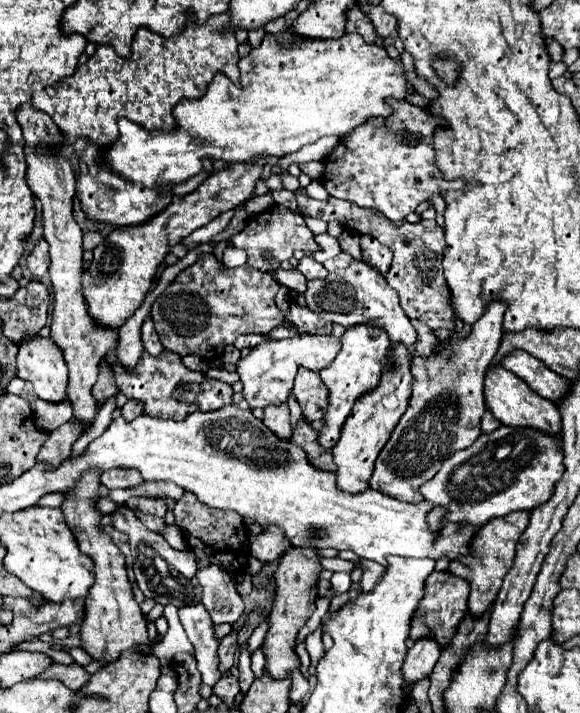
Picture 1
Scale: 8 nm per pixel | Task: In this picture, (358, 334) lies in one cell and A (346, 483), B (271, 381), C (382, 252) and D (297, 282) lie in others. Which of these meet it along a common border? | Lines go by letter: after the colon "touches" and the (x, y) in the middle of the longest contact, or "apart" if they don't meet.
A: touches (363, 395)
B: touches (334, 356)
C: apart
D: apart

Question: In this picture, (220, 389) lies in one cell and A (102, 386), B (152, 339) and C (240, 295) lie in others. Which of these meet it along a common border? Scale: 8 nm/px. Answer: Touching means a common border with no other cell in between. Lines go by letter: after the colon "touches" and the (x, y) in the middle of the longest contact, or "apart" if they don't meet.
A: touches (113, 372)
B: touches (153, 355)
C: touches (174, 352)

